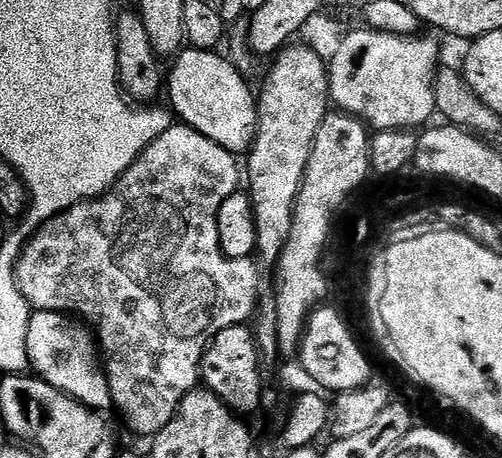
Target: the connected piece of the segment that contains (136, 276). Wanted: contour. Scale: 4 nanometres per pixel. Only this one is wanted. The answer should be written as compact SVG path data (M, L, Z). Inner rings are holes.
M183 124L168 126L157 133L156 139L130 164L130 168L123 174L105 194L98 198L88 198L85 202L74 204L66 212L45 222L35 234L24 243L24 251L16 265L16 283L33 311L53 310L59 314L79 316L94 331L98 343L99 353L102 355L104 374L108 378L108 387L112 397L112 405L122 417L128 421L128 426L136 434L159 434L166 424L176 415L181 400L192 390L197 389L200 377L200 361L204 350L214 336L222 332L222 328L243 326L249 321L248 317L255 315L258 310L256 297L260 294L260 270L252 258L227 258L220 247L218 236L218 208L222 200L237 193L242 182L242 166L238 163L237 155L232 151L214 144L206 136L202 136L194 128Z

